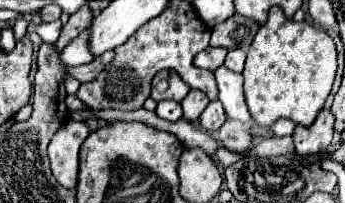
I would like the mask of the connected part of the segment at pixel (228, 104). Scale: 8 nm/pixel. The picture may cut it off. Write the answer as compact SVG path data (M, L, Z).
M221 66L215 70L215 80L219 86L219 100L225 106L227 118L247 124L251 116L249 116L249 110L243 98L243 76L229 72L229 68Z

